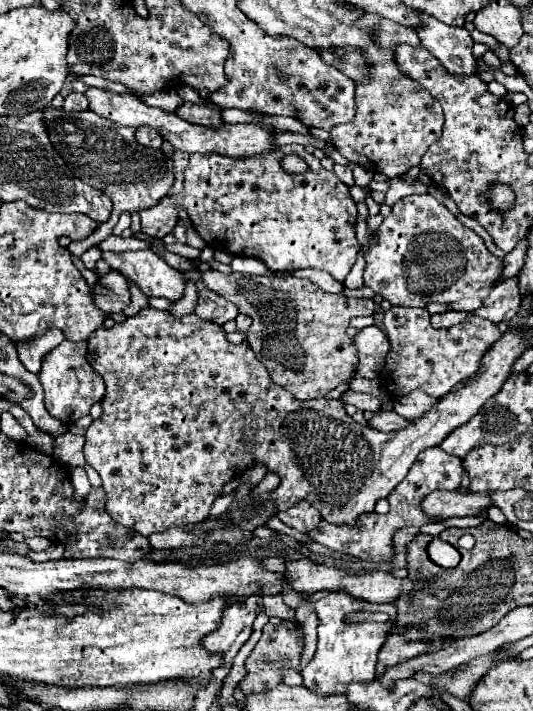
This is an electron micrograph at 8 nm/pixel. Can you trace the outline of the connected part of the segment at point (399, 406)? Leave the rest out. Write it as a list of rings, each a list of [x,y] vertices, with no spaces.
[[[415,391],[415,393],[409,393],[405,397],[399,397],[395,399],[393,407],[399,415],[403,415],[405,419],[419,419],[425,411],[429,411],[431,407],[435,407],[437,399],[429,397],[427,393],[423,391]]]

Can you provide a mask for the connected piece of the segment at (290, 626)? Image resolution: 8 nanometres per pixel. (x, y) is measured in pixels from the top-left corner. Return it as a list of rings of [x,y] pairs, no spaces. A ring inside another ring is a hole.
[[[281,621],[275,627],[273,623],[267,623],[263,627],[263,635],[259,643],[245,661],[247,675],[239,681],[237,689],[243,689],[245,693],[253,693],[253,689],[271,689],[283,683],[283,671],[301,667],[301,653],[303,653],[303,625],[299,621]]]

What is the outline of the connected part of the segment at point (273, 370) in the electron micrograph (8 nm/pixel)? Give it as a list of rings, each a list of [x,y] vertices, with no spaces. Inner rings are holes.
[[[207,269],[199,273],[199,281],[229,299],[241,313],[251,315],[253,323],[247,333],[247,343],[269,371],[273,383],[281,385],[295,399],[321,399],[339,383],[351,379],[357,369],[357,351],[351,347],[351,337],[345,329],[351,317],[373,315],[371,299],[325,293],[309,279],[287,277],[271,279],[243,273],[221,273]]]

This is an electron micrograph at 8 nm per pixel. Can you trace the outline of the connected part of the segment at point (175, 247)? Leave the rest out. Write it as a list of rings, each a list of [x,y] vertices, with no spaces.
[[[175,242],[171,245],[165,245],[165,248],[170,252],[173,252],[189,259],[196,259],[201,254],[201,250],[192,248],[188,245],[184,245],[180,242]]]

